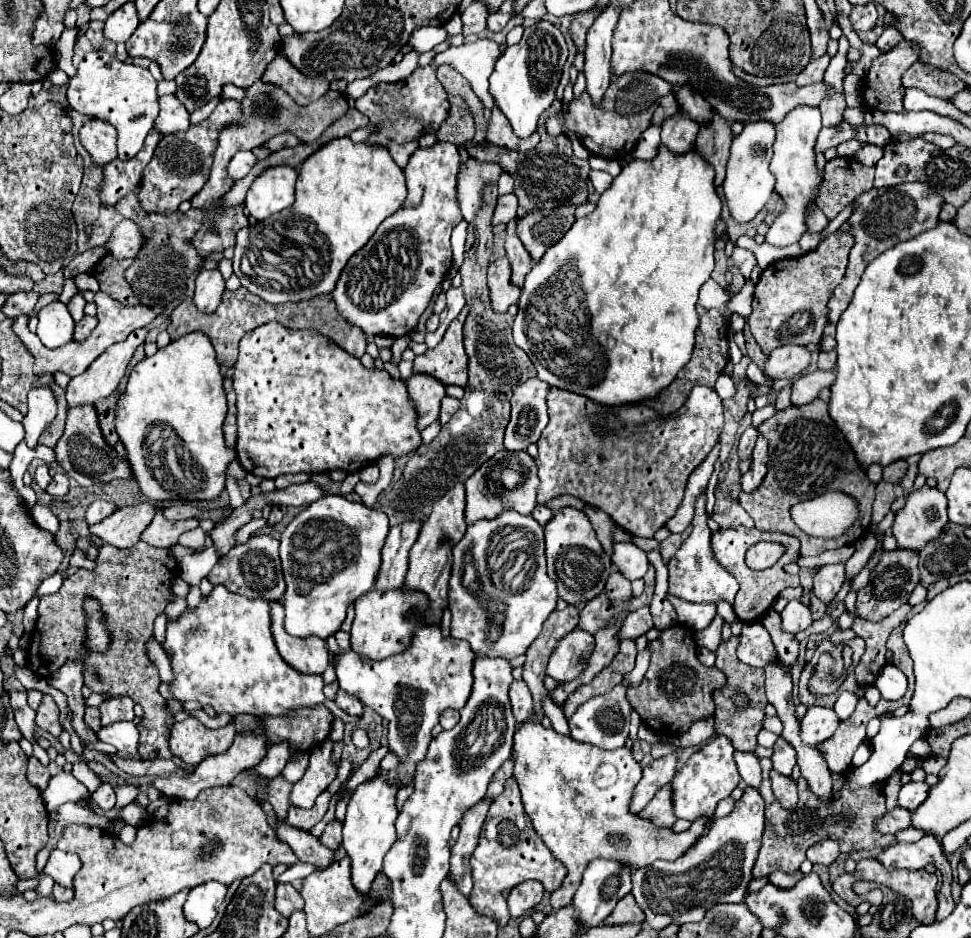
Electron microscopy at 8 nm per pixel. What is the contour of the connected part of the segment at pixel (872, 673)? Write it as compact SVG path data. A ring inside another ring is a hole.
M906 603L900 609L896 609L890 617L878 623L866 621L862 617L854 619L854 625L852 625L854 633L866 641L866 651L860 663L854 667L854 675L860 685L872 685L876 681L878 671L886 665L886 639L892 633L892 629L896 629L906 619L908 611L910 611L910 605Z

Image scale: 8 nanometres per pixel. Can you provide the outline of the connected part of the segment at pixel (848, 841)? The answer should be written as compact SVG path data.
M760 759L760 767L762 767L762 785L760 785L760 793L766 799L766 829L764 829L764 837L762 837L762 847L758 853L758 859L754 863L752 869L752 877L768 877L772 871L796 871L800 867L800 863L806 859L806 849L826 837L838 839L840 841L840 849L844 853L852 853L852 851L860 851L860 849L886 849L890 845L896 843L894 835L884 835L878 833L872 825L872 821L880 815L886 813L886 805L884 805L884 795L874 791L872 787L866 789L858 789L852 791L846 787L842 787L840 791L840 799L832 801L830 805L818 801L814 797L814 793L810 791L808 783L804 779L798 779L798 793L800 793L800 803L792 809L782 809L780 803L776 801L772 789L770 789L770 765L768 759Z

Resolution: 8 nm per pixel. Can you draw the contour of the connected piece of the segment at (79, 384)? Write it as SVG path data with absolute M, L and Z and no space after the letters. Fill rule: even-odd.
M138 329L138 331L130 333L126 341L108 347L108 349L102 353L102 357L98 357L82 375L72 377L72 381L70 381L68 387L66 387L66 401L68 401L68 407L82 407L82 405L96 403L96 401L100 401L100 399L110 397L110 393L114 393L114 389L118 387L120 379L124 377L126 365L130 363L132 355L134 355L134 349L144 343L146 333L148 333L146 329Z

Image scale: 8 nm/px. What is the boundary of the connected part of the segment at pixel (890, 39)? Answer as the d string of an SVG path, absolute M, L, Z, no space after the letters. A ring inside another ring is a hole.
M884 29L884 33L878 37L876 47L880 47L882 51L890 51L892 47L896 47L902 41L902 35L898 33L898 29Z

